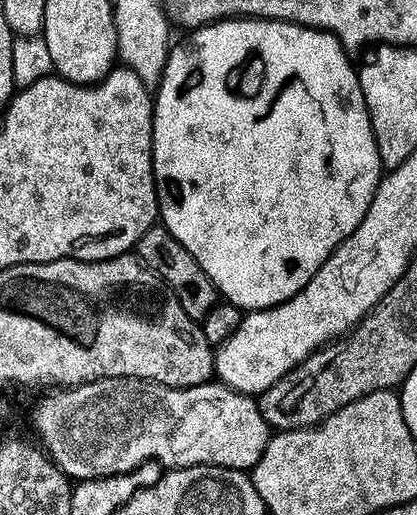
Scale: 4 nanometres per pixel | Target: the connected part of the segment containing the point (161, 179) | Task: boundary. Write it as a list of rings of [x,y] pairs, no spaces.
[[[228,18],[213,24],[204,24],[203,27],[194,29],[188,36],[191,37],[188,40],[181,41],[180,44],[178,41],[171,51],[167,53],[167,65],[157,85],[159,93],[156,91],[153,96],[151,165],[155,171],[155,193],[159,199],[158,219],[163,227],[169,230],[169,234],[173,234],[173,238],[177,238],[177,242],[181,242],[181,246],[185,246],[185,250],[189,250],[189,254],[193,254],[193,258],[197,258],[197,266],[201,266],[201,270],[205,270],[205,274],[213,282],[216,293],[226,303],[235,304],[244,310],[272,308],[289,298],[293,298],[293,294],[297,294],[303,289],[305,282],[309,282],[309,278],[313,278],[313,274],[317,274],[317,270],[333,254],[336,246],[341,242],[345,242],[345,238],[349,238],[349,234],[353,234],[353,230],[357,230],[361,218],[365,218],[365,210],[369,210],[369,202],[373,202],[375,187],[378,186],[381,179],[381,165],[377,154],[377,142],[373,138],[373,130],[371,129],[371,119],[367,113],[365,98],[361,94],[359,73],[356,65],[351,65],[352,57],[348,55],[343,45],[340,44],[339,39],[332,32],[324,32],[321,28],[307,28],[303,24],[291,24],[288,20]]]

